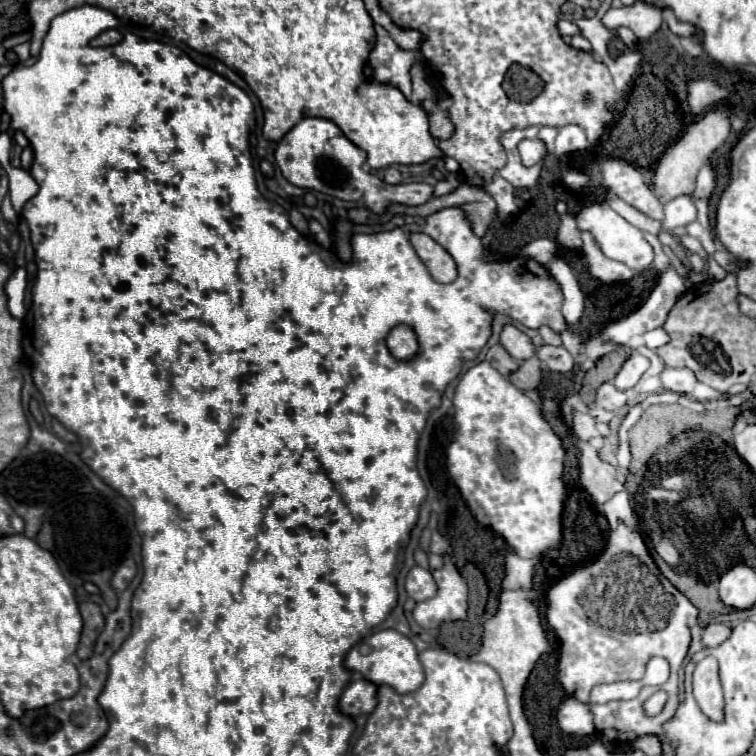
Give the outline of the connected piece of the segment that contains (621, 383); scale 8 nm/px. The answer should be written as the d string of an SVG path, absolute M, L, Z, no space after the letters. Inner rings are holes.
M630 356L630 360L626 360L626 364L622 366L622 370L618 372L618 376L612 380L612 384L618 390L630 390L632 386L636 386L636 382L640 380L640 376L648 370L650 362L642 356Z

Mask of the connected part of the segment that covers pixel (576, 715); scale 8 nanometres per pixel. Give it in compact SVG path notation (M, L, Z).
M566 698L560 704L556 718L558 718L560 730L566 732L566 734L588 736L588 734L594 732L594 720L592 720L590 708L576 698Z

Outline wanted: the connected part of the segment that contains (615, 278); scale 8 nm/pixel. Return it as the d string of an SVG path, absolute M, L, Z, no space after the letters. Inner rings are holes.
M582 232L582 240L584 240L582 252L584 252L584 258L588 262L590 274L594 278L610 284L610 282L624 282L624 280L630 280L634 276L634 270L630 270L626 264L606 258L602 254L600 246L594 242L590 232Z

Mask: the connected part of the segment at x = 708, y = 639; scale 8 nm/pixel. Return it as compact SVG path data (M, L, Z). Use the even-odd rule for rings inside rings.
M710 624L706 626L706 632L704 632L704 646L706 648L714 648L714 646L720 646L728 636L730 636L730 626L726 624Z

